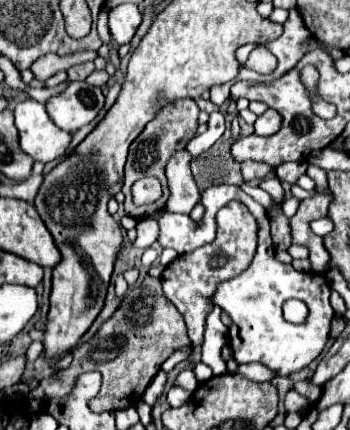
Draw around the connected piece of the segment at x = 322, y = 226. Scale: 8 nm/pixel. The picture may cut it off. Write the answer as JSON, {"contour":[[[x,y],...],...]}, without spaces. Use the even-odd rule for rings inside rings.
{"contour":[[[323,217],[323,219],[315,221],[315,223],[311,223],[311,227],[313,227],[313,231],[315,231],[319,237],[325,237],[327,233],[333,231],[333,221],[327,219],[327,217]]]}

